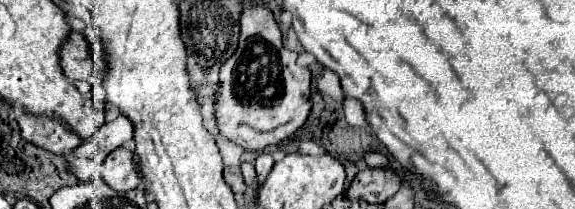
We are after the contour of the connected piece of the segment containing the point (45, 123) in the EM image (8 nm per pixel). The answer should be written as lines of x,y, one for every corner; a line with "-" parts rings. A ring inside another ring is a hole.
20,115
18,127
20,127
20,135
24,135
28,143
34,143
36,147
44,151
52,151
56,155
68,155
82,143
78,135
68,131
64,123
60,123
58,119

